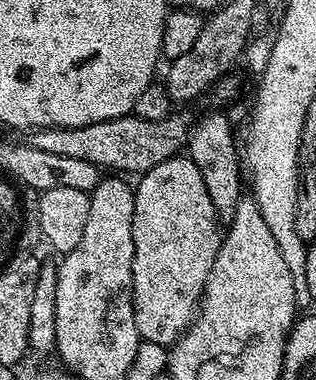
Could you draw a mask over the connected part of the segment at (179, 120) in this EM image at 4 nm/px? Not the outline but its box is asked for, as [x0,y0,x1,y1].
[28,111,192,175]

